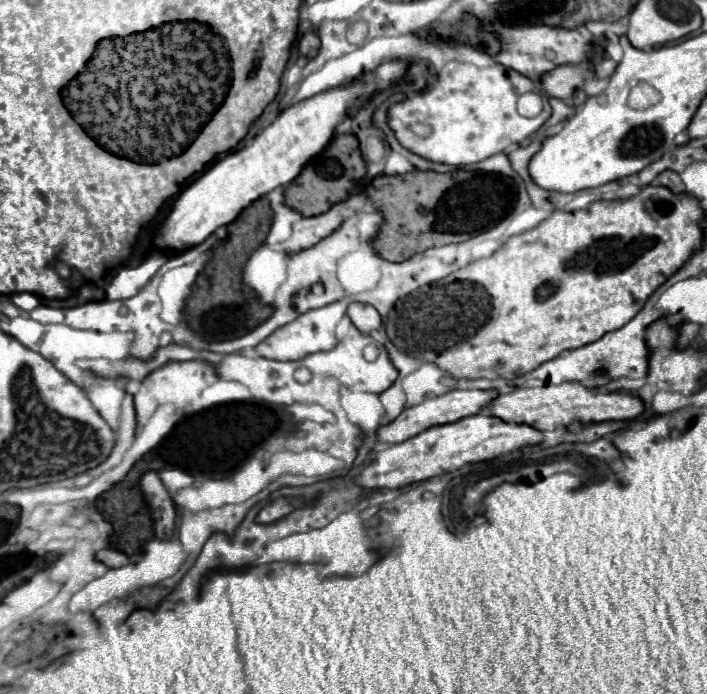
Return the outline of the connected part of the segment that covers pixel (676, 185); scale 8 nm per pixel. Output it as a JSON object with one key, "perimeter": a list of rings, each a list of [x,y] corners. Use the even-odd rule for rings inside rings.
{"perimeter":[[[670,170],[662,172],[662,174],[656,178],[656,182],[658,182],[660,186],[668,188],[668,190],[674,192],[674,194],[684,194],[684,192],[686,192],[686,186],[684,186],[684,182],[680,180],[680,174],[676,174],[676,172],[670,172]]]}

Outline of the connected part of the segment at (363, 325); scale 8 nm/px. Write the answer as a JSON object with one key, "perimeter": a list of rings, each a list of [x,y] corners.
{"perimeter":[[[352,302],[352,304],[348,306],[348,312],[346,312],[346,314],[350,316],[352,324],[354,324],[360,332],[364,332],[364,334],[380,328],[380,324],[382,324],[380,314],[376,312],[376,308],[372,308],[372,306],[368,306],[368,304]]]}

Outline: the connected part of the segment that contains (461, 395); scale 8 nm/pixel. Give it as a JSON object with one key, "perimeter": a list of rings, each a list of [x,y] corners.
{"perimeter":[[[448,390],[446,394],[442,396],[434,396],[434,398],[426,398],[424,402],[416,404],[416,406],[410,406],[406,408],[396,420],[392,420],[390,424],[384,424],[376,430],[376,440],[378,442],[386,442],[386,444],[396,444],[396,442],[404,442],[420,432],[424,432],[426,428],[430,426],[436,426],[436,424],[448,424],[448,422],[456,422],[460,418],[466,418],[466,416],[472,416],[472,414],[478,414],[482,412],[482,408],[492,400],[496,398],[496,392],[492,390]]]}

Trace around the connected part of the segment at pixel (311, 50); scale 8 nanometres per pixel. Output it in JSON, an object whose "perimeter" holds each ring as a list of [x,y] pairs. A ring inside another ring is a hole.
{"perimeter":[[[304,32],[304,34],[300,36],[300,40],[298,40],[298,50],[300,50],[300,54],[304,54],[306,58],[316,56],[318,46],[320,46],[320,40],[318,40],[318,36],[316,36],[314,32]]]}

